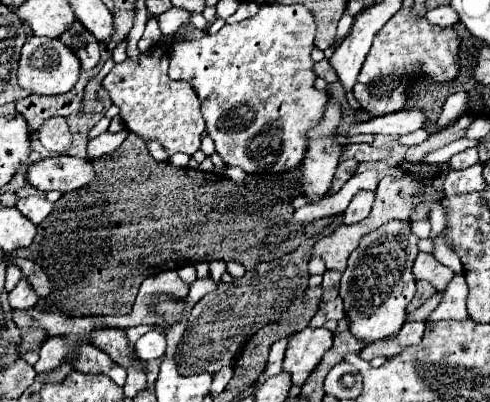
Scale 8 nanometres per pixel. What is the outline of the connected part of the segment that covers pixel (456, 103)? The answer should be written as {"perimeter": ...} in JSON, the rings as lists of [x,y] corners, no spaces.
{"perimeter":[[[460,91],[455,95],[449,95],[449,99],[443,103],[443,111],[441,111],[441,117],[437,119],[437,127],[443,129],[451,125],[455,119],[459,119],[465,113],[468,102],[469,95],[466,92]]]}

